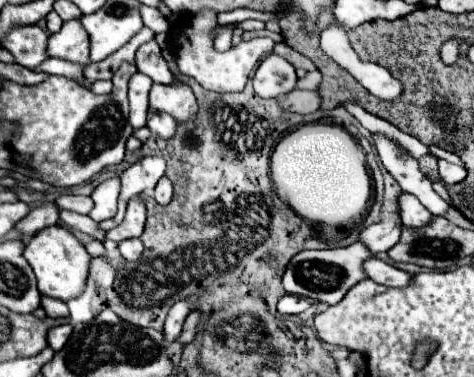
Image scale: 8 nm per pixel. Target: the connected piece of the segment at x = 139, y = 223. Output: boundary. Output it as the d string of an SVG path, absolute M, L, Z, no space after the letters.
M132 198L128 202L128 210L126 210L126 218L122 220L120 226L112 228L106 232L106 240L114 240L114 242L122 242L126 238L138 238L144 230L144 220L146 220L146 208L138 198Z

